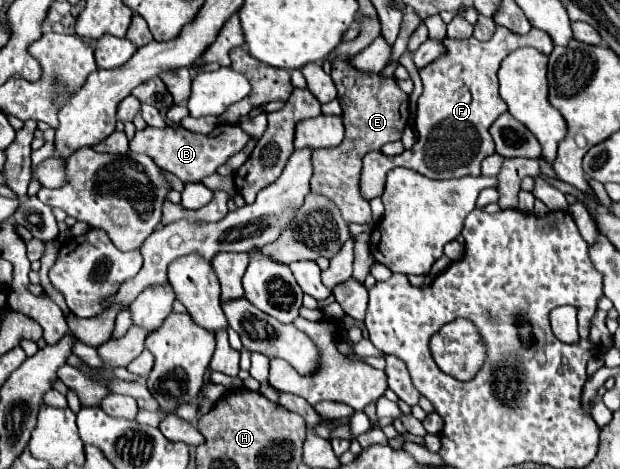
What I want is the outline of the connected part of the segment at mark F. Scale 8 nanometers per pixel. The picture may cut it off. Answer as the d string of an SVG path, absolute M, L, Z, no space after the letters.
M496 27L490 41L468 39L444 39L444 55L432 61L420 71L422 75L422 95L418 97L416 113L416 143L412 149L388 157L380 151L372 151L362 159L360 189L366 201L380 197L384 193L386 173L396 167L406 167L426 175L428 179L460 179L460 177L480 177L480 163L484 157L494 153L494 141L488 133L496 117L506 111L506 103L498 95L496 71L502 59L518 47L534 47L544 55L552 51L552 39L540 29L532 29L528 35L516 35L506 27Z

